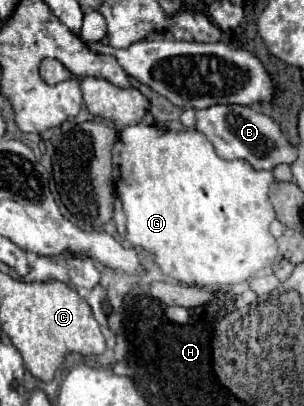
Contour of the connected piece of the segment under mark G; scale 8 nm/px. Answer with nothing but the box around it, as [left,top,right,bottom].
[113,124,275,286]

